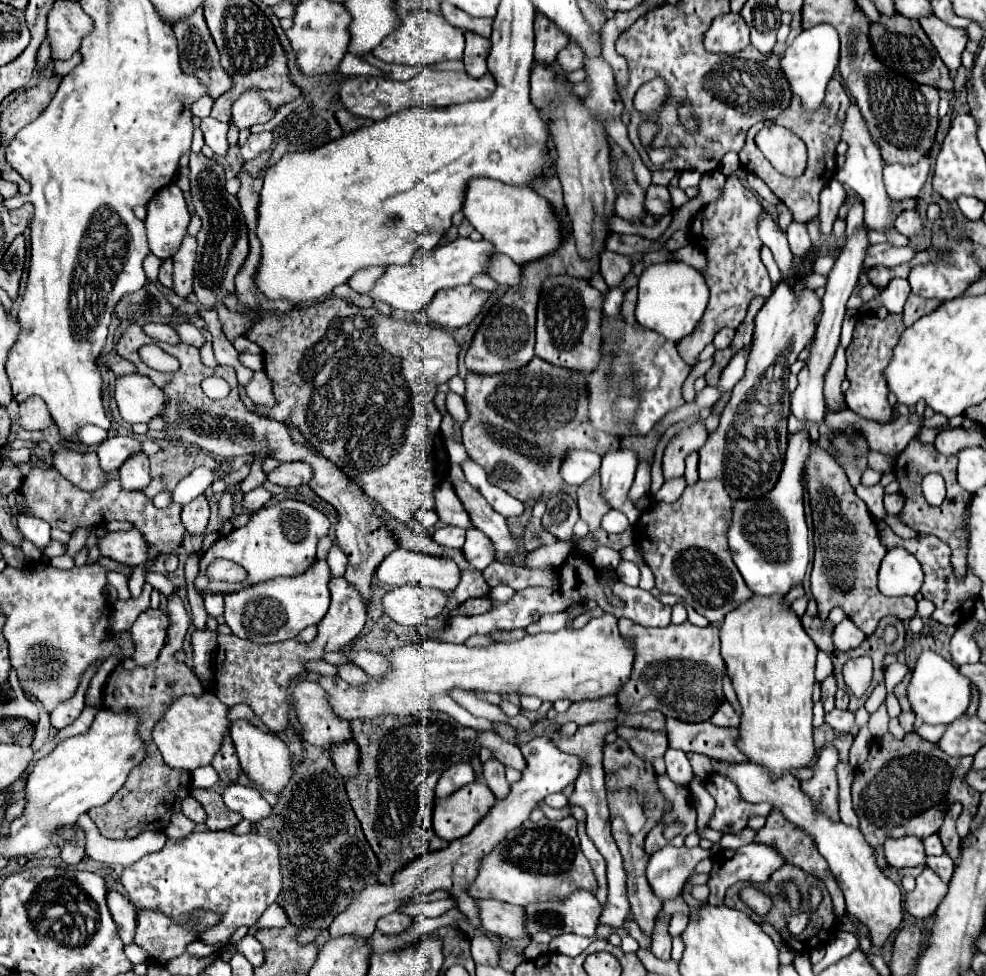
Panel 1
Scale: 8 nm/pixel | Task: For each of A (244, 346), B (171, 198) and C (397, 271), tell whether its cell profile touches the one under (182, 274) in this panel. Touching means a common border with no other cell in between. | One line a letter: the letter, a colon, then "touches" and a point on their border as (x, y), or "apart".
A: apart
B: touches (179, 246)
C: apart

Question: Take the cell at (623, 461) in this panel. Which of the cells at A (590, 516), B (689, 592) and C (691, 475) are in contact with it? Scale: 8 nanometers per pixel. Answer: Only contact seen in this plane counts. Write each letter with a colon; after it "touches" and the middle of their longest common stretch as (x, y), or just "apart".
A: touches (600, 492)
B: touches (638, 519)
C: apart

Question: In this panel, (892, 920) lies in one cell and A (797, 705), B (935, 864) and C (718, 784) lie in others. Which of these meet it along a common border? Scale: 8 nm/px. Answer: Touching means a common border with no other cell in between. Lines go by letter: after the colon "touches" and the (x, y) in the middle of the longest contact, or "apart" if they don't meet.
A: touches (768, 772)
B: apart
C: touches (743, 797)

